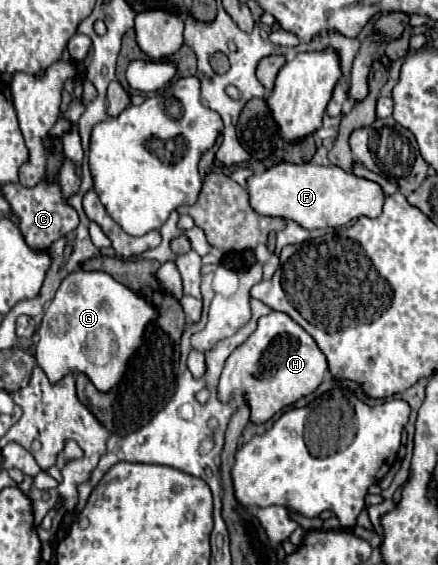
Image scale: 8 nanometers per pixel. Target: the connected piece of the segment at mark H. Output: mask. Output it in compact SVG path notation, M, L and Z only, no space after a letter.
M270 311L258 319L256 331L228 357L220 377L218 397L228 401L234 393L242 393L252 409L250 419L254 423L264 423L282 407L312 393L322 383L326 369L326 357L316 341L286 313Z

